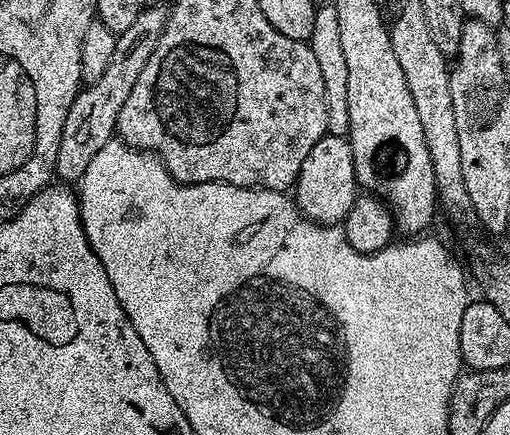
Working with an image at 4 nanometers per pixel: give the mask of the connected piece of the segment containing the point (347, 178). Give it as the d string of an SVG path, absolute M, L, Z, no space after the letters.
M323 135L321 141L317 141L313 149L309 149L309 157L305 157L305 165L301 165L299 179L293 188L293 198L300 211L306 219L315 223L339 225L349 213L349 209L353 209L356 194L350 139L341 135Z

